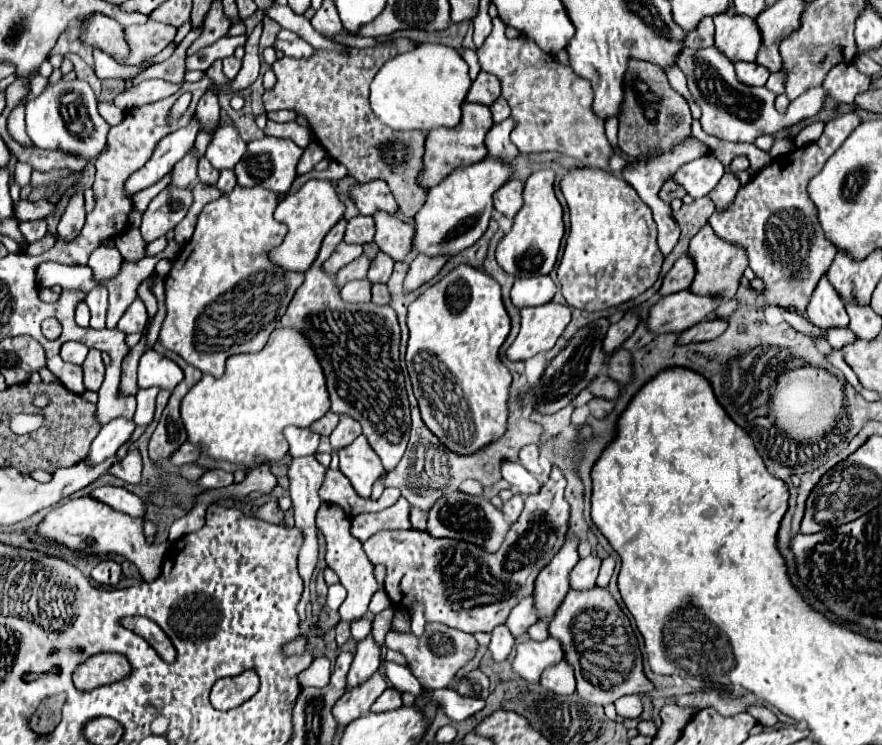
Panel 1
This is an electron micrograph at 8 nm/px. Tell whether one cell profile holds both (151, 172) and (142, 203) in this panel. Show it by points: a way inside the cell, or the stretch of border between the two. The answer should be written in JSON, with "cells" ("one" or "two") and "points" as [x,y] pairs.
{"cells":"two","points":[[132,198],[134,195],[136,195],[136,193],[158,183],[158,181],[160,181],[165,175],[168,175],[168,173],[172,171]]}

